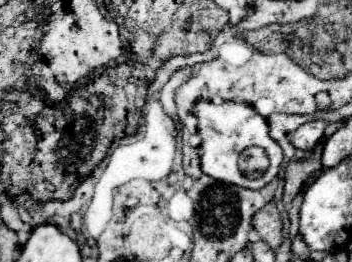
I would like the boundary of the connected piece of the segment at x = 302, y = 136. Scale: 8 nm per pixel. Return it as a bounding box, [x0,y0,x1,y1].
[291,119,327,151]

